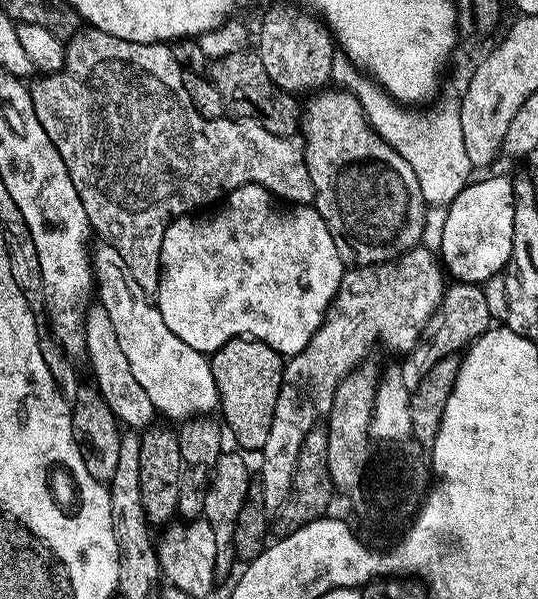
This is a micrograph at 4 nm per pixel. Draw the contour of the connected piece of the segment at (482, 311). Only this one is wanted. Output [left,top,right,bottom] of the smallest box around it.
[401,281,492,389]

